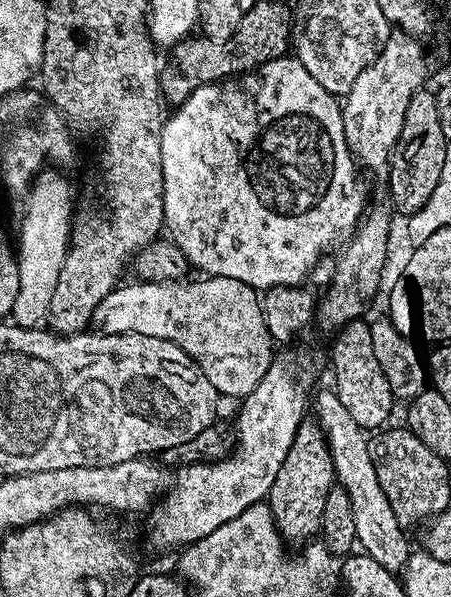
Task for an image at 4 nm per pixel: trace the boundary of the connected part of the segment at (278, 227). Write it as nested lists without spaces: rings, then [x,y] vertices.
[[[295,56],[276,58],[256,70],[230,77],[207,86],[200,86],[182,106],[172,111],[173,115],[164,119],[161,127],[161,163],[163,164],[163,212],[164,229],[172,245],[184,254],[190,267],[210,278],[230,278],[264,292],[273,286],[300,287],[305,277],[312,272],[321,254],[329,249],[340,247],[349,241],[357,229],[365,206],[365,182],[357,175],[359,163],[348,148],[344,138],[344,122],[341,115],[342,103],[334,95],[324,90],[323,85],[307,72],[307,68]]]

